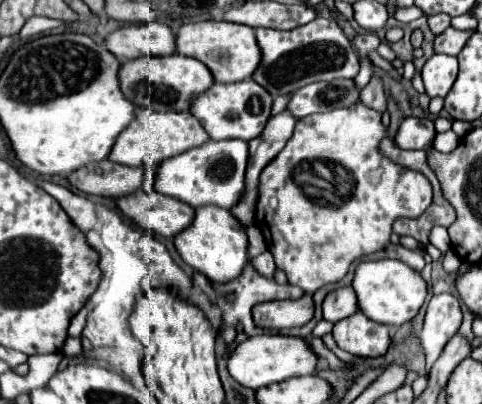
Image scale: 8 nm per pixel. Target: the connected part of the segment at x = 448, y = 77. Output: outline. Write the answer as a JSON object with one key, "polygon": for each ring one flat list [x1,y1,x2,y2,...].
{"polygon":[[433,54,423,66,423,82,429,98,445,98,457,78,457,58,445,54]]}

